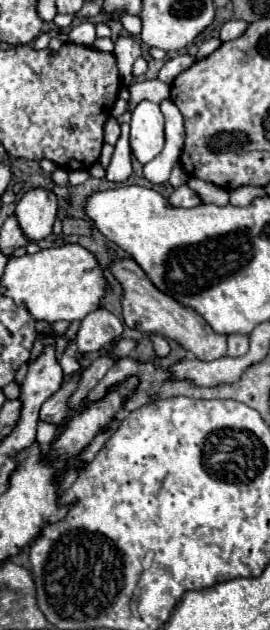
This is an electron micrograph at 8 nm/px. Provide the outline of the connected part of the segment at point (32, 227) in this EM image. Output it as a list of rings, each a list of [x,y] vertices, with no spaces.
[[[44,188],[24,192],[16,206],[16,218],[28,240],[40,240],[52,234],[52,224],[58,214],[58,198]]]

